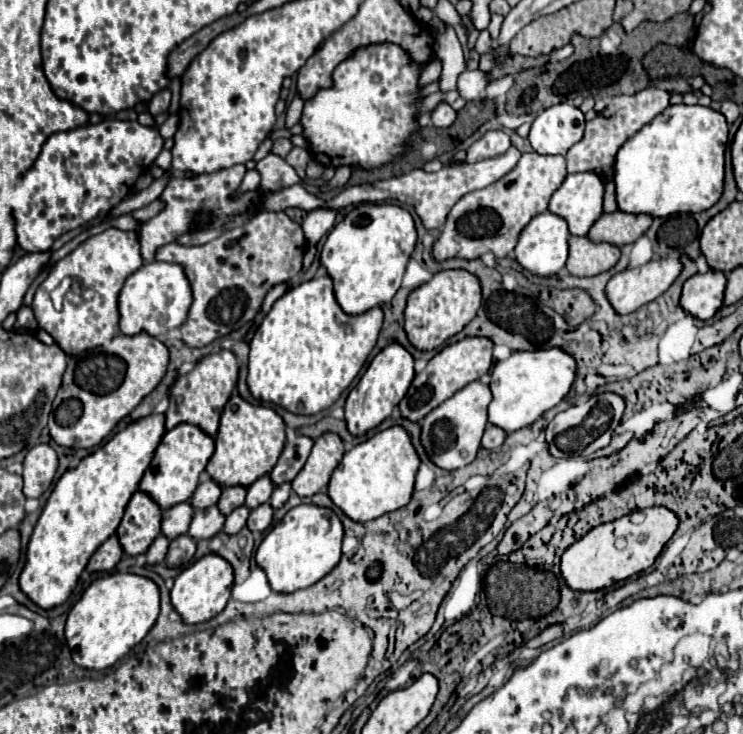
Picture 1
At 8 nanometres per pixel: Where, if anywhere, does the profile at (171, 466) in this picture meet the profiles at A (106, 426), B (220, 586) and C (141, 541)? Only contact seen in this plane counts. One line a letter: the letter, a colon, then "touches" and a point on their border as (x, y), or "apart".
A: apart
B: apart
C: touches (151, 498)

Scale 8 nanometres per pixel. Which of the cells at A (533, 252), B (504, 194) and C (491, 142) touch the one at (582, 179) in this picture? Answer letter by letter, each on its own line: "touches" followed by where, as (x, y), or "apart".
A: touches (563, 218)
B: touches (555, 191)
C: apart

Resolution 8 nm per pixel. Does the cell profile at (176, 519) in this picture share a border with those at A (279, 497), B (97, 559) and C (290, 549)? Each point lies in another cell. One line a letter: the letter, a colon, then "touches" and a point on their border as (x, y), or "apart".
A: apart
B: apart
C: apart

